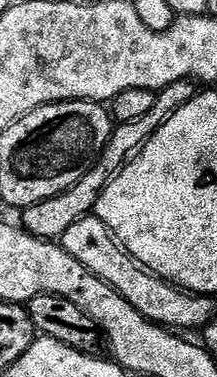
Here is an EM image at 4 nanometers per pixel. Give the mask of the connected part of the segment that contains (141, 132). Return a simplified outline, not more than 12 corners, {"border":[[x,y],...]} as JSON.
{"border":[[189,78],[157,91],[140,120],[117,123],[79,182],[21,211],[21,229],[58,242],[91,217],[108,183],[175,110]]}

